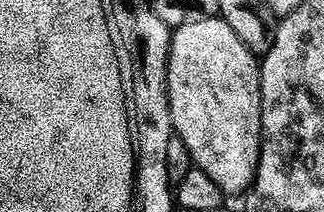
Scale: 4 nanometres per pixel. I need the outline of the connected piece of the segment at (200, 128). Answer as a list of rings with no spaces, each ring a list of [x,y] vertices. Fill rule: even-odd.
[[[204,16],[191,18],[184,24],[179,24],[173,29],[174,37],[168,43],[168,55],[166,57],[166,93],[170,99],[170,123],[173,135],[183,139],[187,146],[188,154],[193,160],[193,167],[204,170],[216,186],[227,196],[245,193],[254,183],[254,175],[258,169],[258,155],[262,149],[262,78],[260,75],[260,60],[255,53],[251,52],[247,45],[236,36],[236,31],[228,26],[228,22],[218,16]]]

